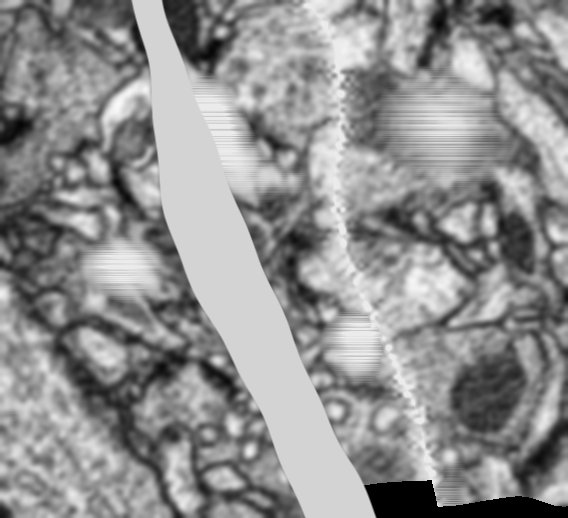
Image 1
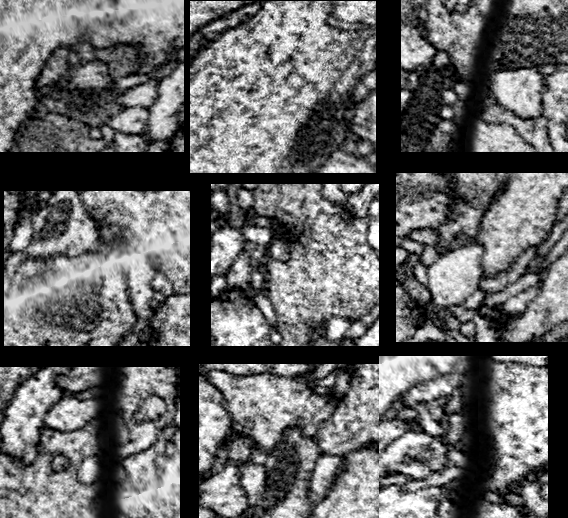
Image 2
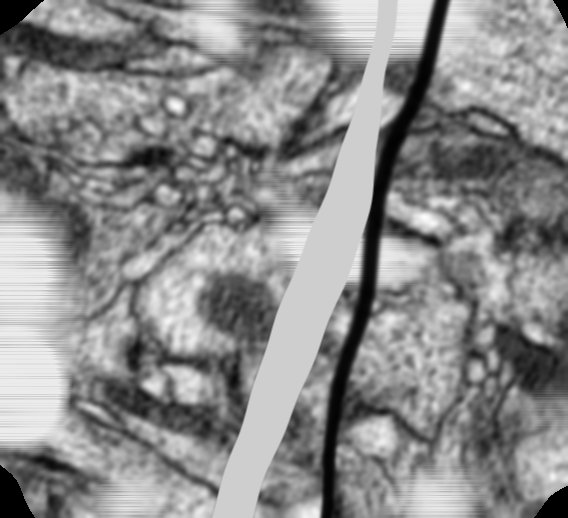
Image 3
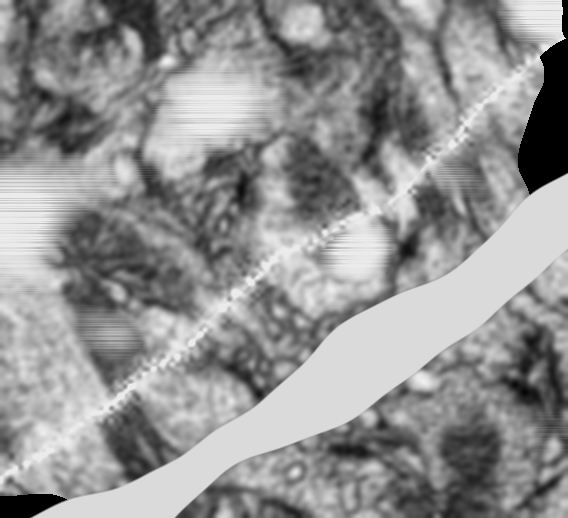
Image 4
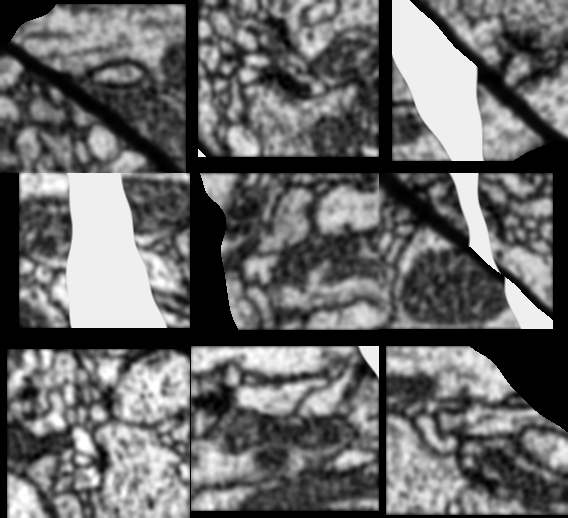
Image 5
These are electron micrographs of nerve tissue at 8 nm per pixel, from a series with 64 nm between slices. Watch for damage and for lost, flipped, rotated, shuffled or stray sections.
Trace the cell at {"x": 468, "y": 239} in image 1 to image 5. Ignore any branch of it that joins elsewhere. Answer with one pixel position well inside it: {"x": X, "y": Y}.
{"x": 274, "y": 398}

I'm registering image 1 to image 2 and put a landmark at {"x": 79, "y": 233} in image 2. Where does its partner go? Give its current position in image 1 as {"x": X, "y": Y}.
{"x": 501, "y": 465}

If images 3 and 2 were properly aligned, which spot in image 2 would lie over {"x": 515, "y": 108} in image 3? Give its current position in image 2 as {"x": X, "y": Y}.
{"x": 25, "y": 62}

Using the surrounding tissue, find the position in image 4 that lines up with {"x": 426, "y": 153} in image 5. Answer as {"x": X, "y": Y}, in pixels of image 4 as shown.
{"x": 565, "y": 261}

